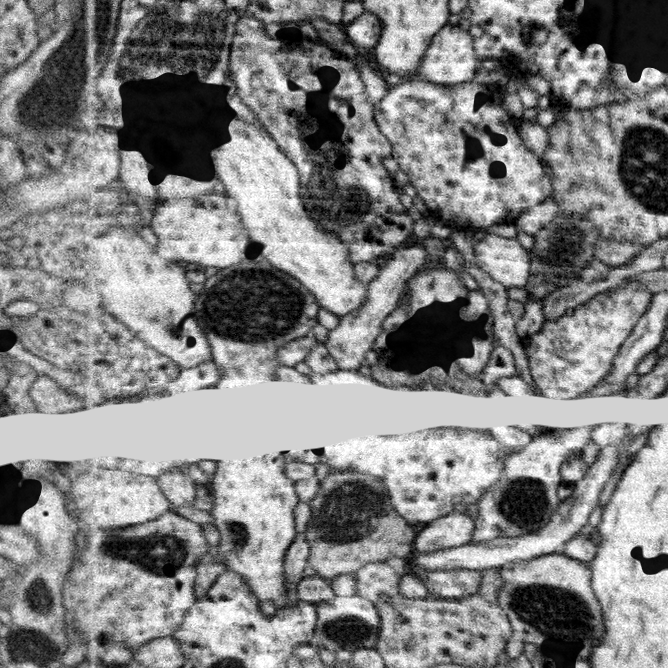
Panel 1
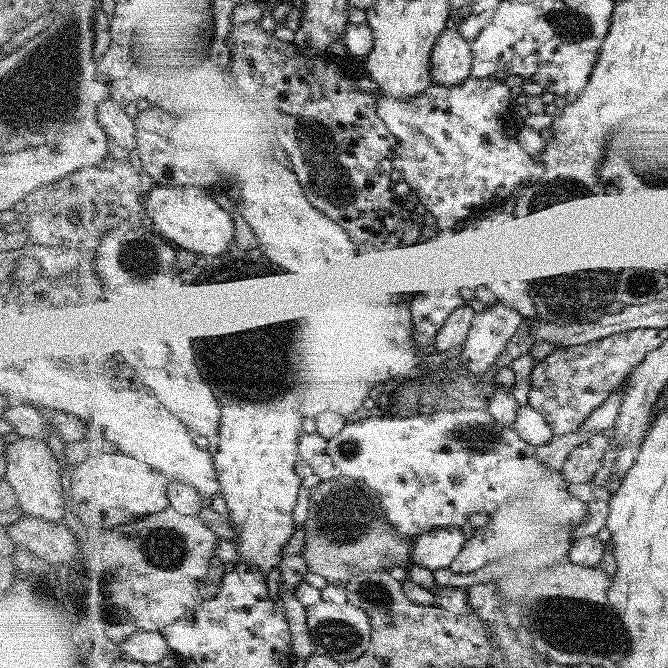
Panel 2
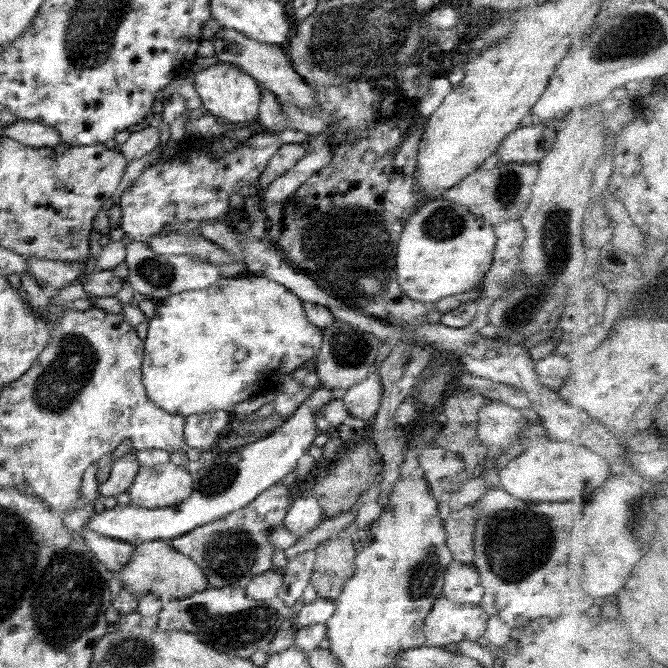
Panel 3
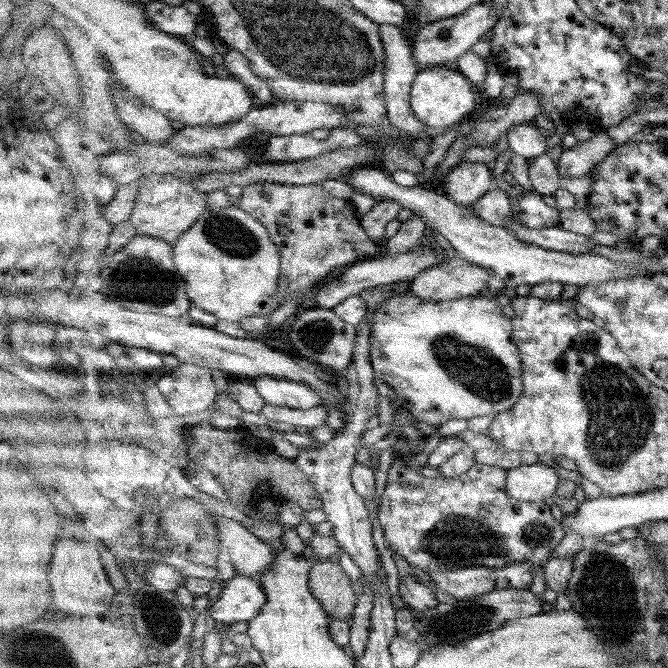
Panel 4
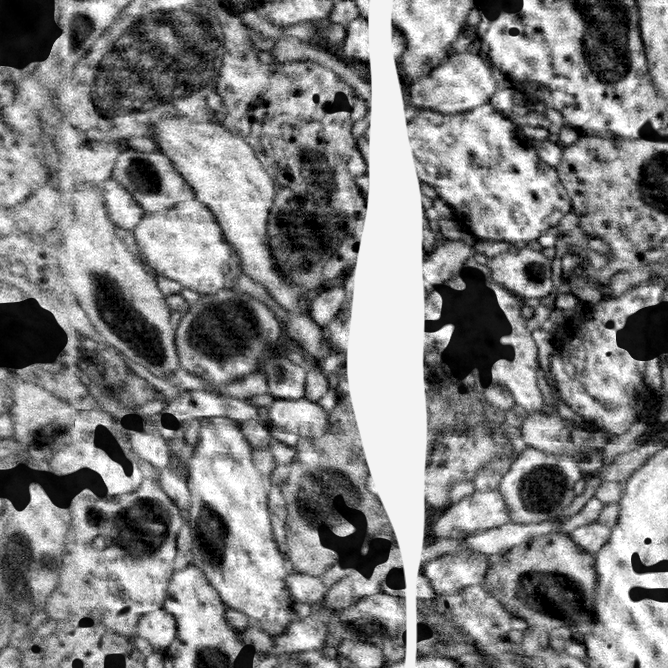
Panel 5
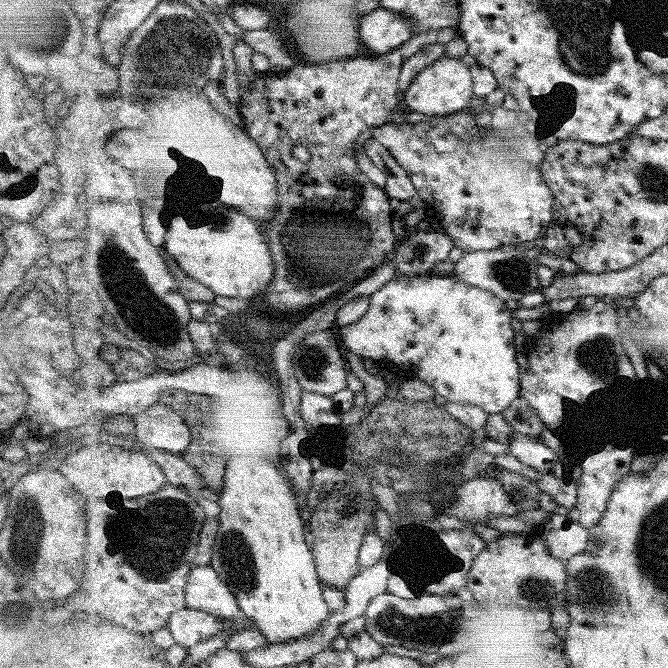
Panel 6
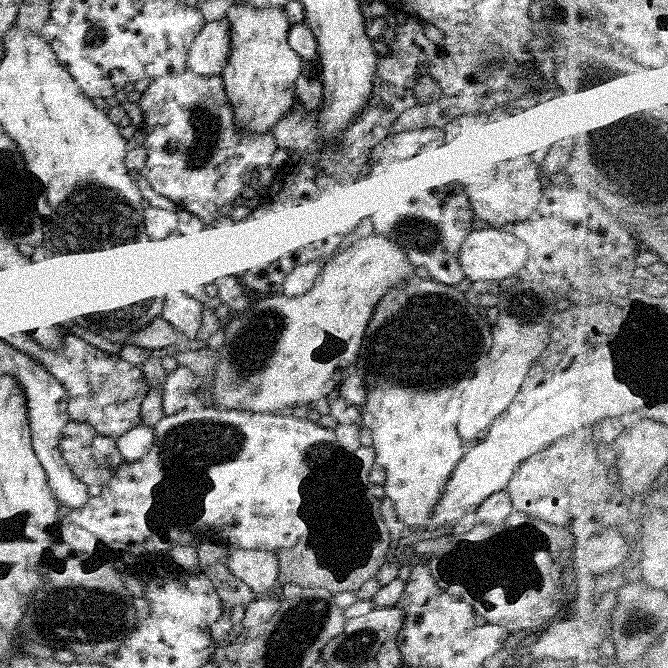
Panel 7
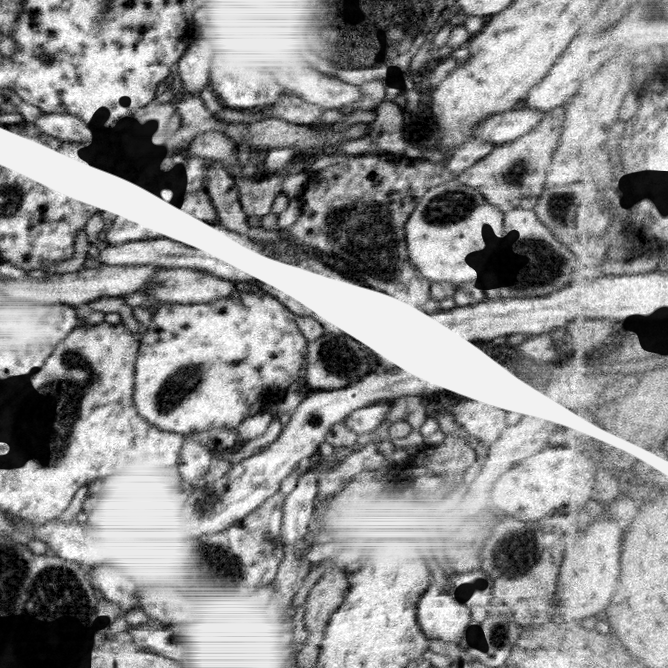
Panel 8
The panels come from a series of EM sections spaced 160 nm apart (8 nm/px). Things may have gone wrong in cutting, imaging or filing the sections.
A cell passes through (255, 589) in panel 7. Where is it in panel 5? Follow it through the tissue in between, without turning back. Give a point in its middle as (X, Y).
(482, 512)

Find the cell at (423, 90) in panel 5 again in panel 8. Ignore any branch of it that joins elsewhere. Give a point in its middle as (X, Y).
(237, 80)

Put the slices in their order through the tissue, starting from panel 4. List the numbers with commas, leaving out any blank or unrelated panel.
4, 8, 3, 6, 5, 1, 2, 7

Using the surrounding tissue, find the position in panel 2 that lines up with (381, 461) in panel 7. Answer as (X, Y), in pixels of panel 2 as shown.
(301, 458)

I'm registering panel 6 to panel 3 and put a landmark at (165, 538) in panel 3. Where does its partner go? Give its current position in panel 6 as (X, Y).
(502, 538)

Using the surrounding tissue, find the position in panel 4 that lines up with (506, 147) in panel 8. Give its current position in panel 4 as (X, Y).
(171, 168)

